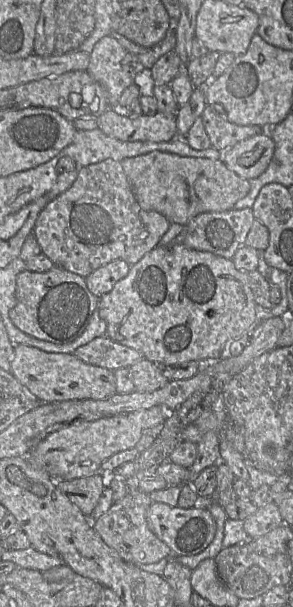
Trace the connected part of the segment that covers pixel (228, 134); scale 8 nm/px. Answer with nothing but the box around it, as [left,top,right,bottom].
[201,104,267,153]

